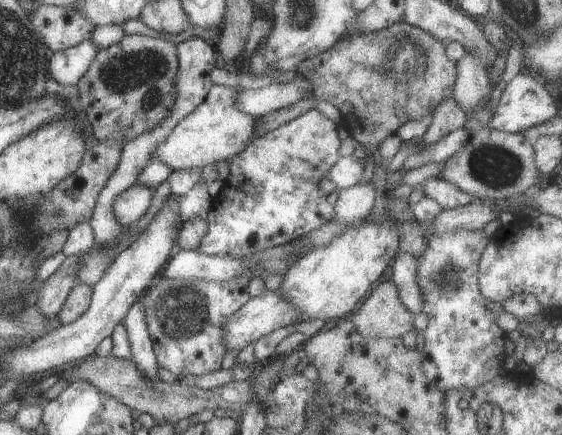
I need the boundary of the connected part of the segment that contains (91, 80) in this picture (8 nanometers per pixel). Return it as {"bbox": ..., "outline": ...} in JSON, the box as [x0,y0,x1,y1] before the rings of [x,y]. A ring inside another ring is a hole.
{"bbox":[75,35,178,147],"outline":[[[125,35],[114,45],[101,48],[90,62],[89,68],[75,83],[79,103],[87,121],[93,127],[98,142],[117,143],[123,147],[139,135],[154,129],[173,110],[174,82],[177,76],[178,60],[176,46],[170,42],[141,35]]]}

